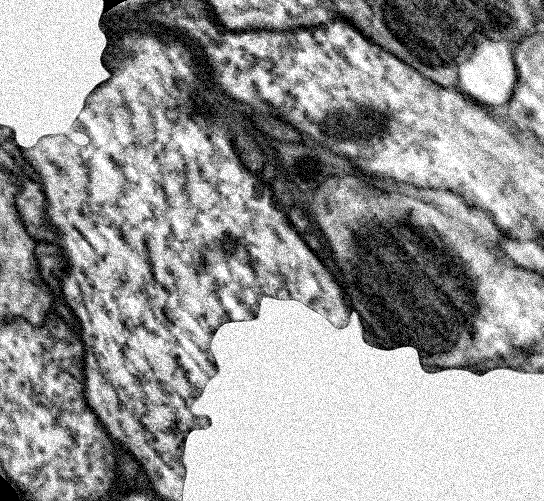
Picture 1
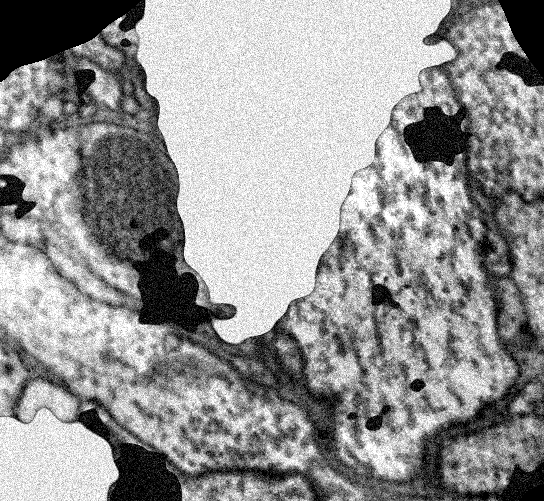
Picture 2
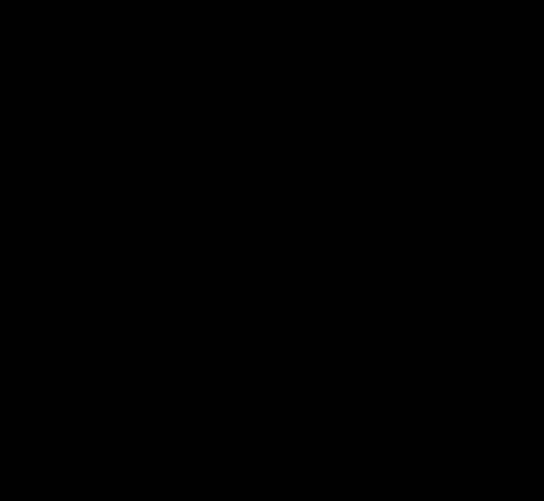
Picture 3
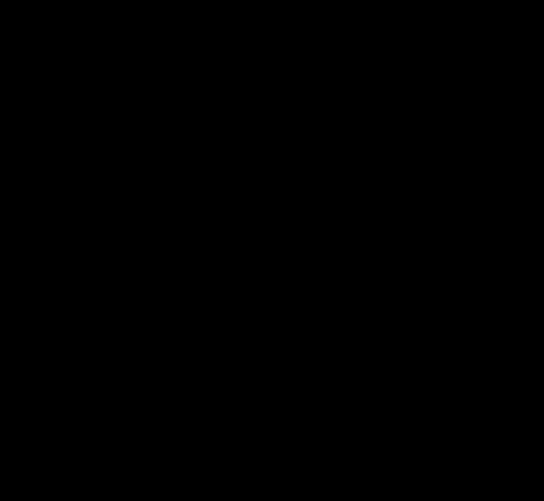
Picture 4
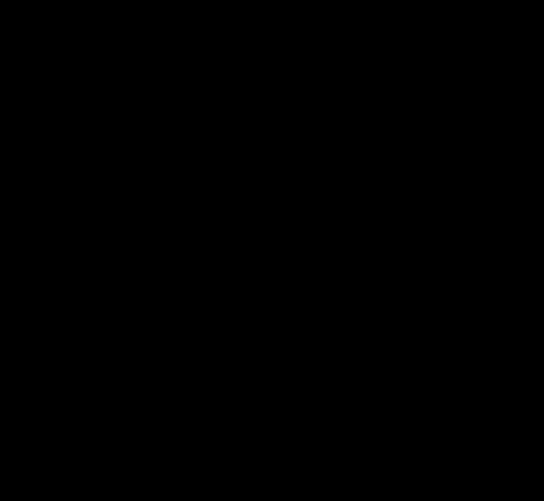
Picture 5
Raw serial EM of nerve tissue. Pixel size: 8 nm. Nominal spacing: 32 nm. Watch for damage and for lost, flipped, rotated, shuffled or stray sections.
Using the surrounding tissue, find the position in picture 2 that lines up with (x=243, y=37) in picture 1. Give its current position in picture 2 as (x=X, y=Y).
(x=286, y=466)

